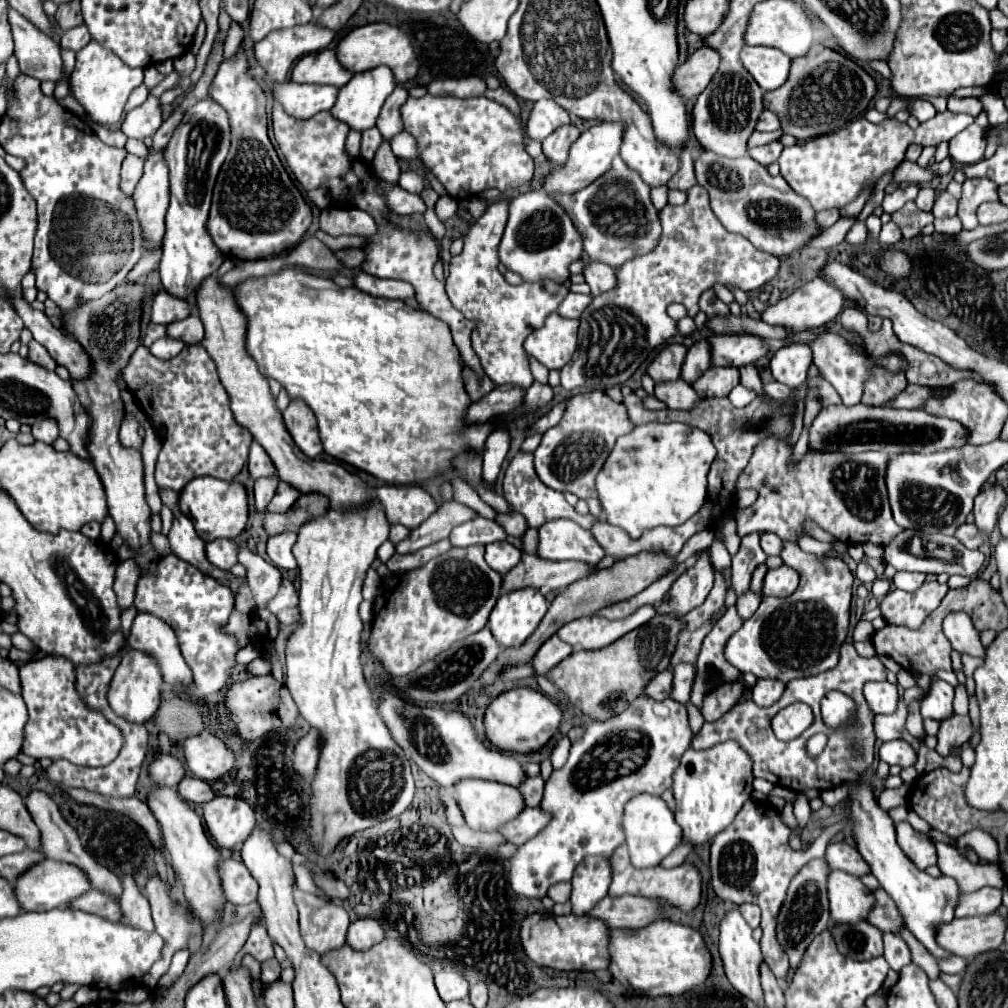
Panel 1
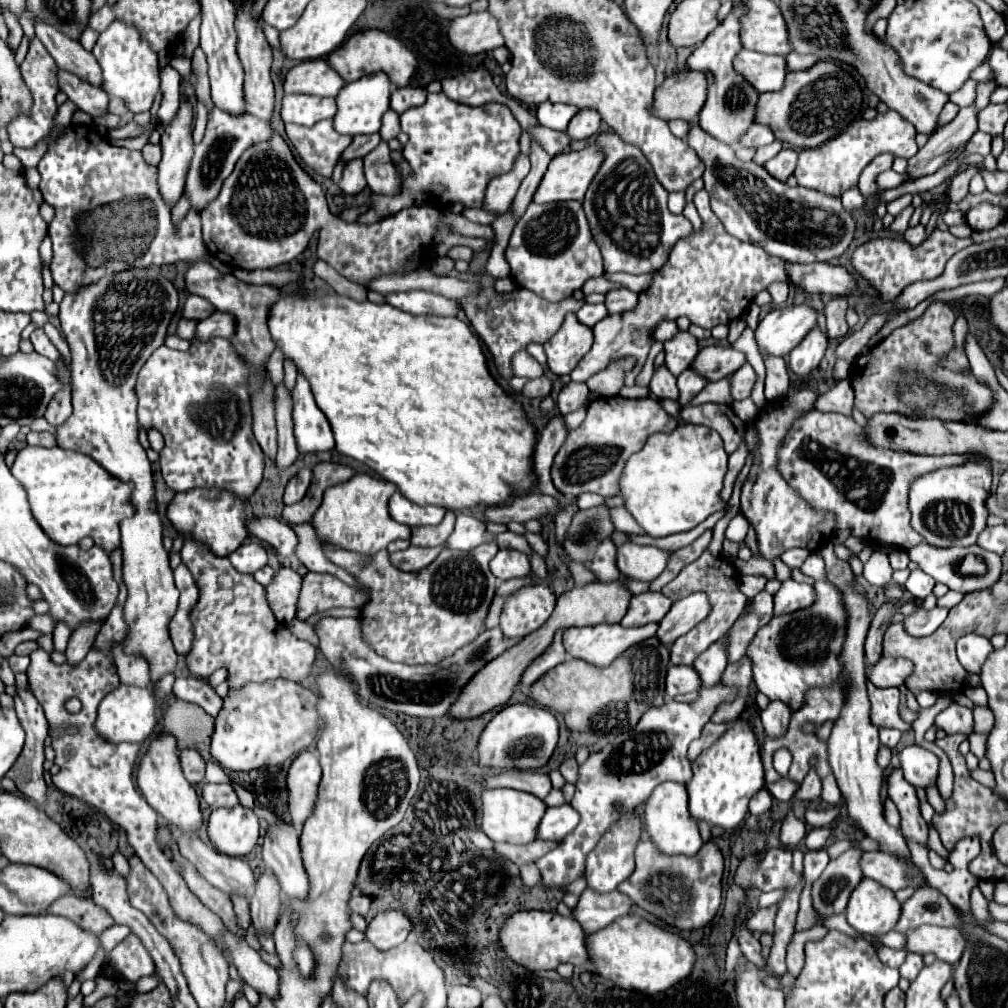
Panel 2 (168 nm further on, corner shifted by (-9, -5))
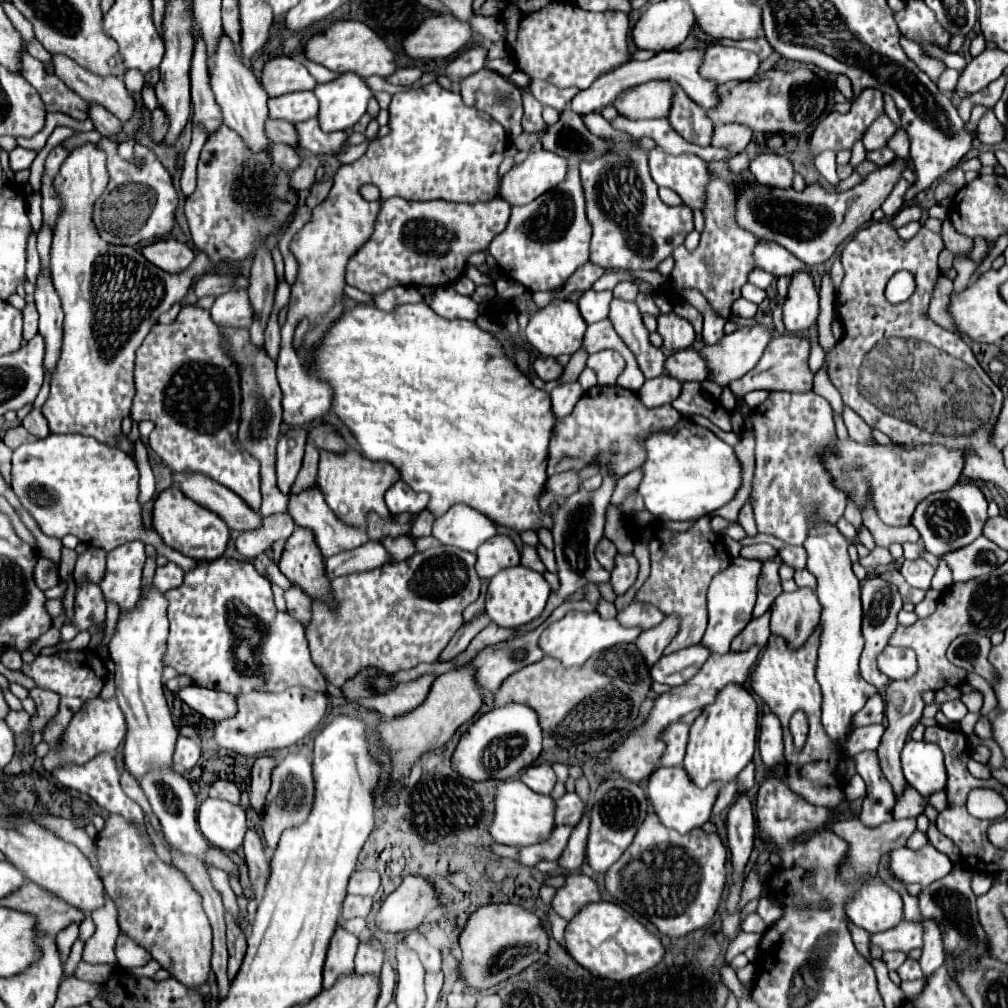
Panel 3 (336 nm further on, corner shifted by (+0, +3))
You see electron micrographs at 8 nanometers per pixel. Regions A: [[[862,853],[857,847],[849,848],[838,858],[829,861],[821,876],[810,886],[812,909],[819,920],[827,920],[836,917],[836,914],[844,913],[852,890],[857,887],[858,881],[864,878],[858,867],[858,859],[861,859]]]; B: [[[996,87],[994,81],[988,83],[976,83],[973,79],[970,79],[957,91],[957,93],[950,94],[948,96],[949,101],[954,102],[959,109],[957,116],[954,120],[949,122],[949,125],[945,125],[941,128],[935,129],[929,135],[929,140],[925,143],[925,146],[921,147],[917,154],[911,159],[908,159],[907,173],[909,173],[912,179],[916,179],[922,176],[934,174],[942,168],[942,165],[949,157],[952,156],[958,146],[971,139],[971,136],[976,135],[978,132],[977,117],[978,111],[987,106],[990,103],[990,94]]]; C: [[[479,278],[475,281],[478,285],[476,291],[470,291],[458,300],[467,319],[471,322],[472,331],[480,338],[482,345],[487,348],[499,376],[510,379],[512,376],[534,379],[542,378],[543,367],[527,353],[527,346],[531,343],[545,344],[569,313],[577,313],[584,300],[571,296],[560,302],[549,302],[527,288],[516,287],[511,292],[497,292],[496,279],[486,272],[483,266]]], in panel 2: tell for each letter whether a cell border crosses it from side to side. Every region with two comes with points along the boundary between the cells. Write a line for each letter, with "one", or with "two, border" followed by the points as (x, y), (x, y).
A: one
B: two, border (978, 83), (975, 88), (975, 100), (970, 106), (960, 108)
C: two, border (525, 350), (519, 351), (511, 360), (512, 372), (514, 374)

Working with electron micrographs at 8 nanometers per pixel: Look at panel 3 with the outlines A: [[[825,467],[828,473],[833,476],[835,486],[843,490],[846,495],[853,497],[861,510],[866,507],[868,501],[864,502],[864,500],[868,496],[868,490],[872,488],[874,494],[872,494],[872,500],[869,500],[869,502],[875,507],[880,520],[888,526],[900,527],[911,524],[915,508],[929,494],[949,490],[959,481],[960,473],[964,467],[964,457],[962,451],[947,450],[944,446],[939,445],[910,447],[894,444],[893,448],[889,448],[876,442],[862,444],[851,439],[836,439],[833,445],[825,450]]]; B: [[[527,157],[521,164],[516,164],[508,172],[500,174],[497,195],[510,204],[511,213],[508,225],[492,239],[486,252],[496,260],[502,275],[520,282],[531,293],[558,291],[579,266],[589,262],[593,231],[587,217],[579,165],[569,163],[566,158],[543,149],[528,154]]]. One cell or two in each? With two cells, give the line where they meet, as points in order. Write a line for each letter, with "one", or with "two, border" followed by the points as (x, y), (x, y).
A: one
B: two, border (569, 163), (561, 181), (528, 203), (511, 207)

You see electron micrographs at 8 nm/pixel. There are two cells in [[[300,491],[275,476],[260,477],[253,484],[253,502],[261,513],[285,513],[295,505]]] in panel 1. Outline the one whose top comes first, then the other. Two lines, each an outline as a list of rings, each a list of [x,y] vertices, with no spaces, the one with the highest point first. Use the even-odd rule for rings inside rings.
[[[277,474],[275,476],[260,477],[255,480],[253,484],[253,502],[258,512],[267,512],[268,503],[274,497],[277,485],[279,485]]]
[[[279,480],[274,497],[268,503],[267,511],[272,513],[285,513],[288,509],[292,508],[292,505],[295,505],[298,497],[300,497],[300,491],[298,489],[293,488],[286,481]]]

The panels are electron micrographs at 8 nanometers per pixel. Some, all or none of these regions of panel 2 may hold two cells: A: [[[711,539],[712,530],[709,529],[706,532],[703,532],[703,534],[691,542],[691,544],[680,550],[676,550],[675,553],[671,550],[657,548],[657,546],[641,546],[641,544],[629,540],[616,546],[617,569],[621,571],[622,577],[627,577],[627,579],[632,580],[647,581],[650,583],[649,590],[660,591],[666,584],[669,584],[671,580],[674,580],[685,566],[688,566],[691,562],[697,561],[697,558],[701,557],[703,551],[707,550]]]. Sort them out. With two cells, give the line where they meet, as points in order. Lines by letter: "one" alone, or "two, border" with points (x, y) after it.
A: two, border (673, 553), (664, 569), (650, 583)

